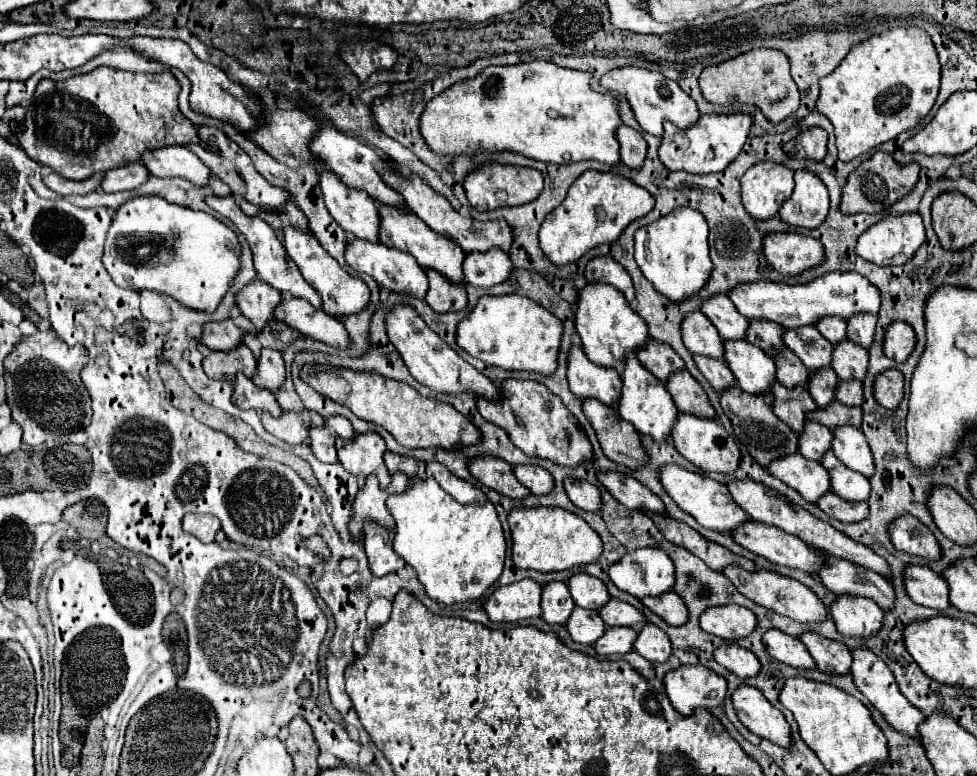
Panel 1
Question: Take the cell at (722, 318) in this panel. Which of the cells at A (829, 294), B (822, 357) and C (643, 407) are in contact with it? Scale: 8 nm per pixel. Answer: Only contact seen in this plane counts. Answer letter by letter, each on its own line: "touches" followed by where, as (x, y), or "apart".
A: touches (734, 307)
B: apart
C: apart

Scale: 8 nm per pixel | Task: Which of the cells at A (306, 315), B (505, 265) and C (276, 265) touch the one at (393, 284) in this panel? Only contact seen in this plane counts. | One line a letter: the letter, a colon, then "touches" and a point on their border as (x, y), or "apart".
A: apart
B: apart
C: apart

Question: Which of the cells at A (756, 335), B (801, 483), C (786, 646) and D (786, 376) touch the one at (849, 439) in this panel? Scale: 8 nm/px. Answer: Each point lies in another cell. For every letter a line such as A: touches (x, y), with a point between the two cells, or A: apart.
A: apart
B: apart
C: apart
D: apart

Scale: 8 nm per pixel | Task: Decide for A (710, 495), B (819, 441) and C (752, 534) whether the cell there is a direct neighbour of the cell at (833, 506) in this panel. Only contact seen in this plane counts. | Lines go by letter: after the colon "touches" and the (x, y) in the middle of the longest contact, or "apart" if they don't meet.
A: apart
B: apart
C: apart

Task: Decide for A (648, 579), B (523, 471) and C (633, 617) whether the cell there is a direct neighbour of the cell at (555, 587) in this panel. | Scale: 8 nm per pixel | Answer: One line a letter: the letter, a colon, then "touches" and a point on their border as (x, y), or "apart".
A: apart
B: apart
C: apart

